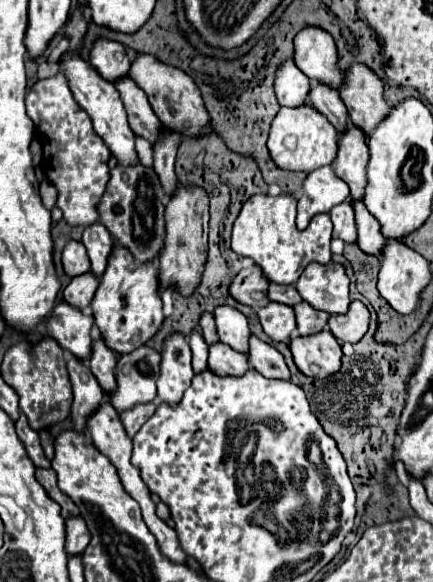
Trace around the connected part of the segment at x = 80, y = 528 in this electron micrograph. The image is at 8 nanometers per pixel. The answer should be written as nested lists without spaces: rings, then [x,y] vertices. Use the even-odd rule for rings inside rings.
[[[82,519],[66,521],[66,553],[80,555],[90,543],[90,531]]]

